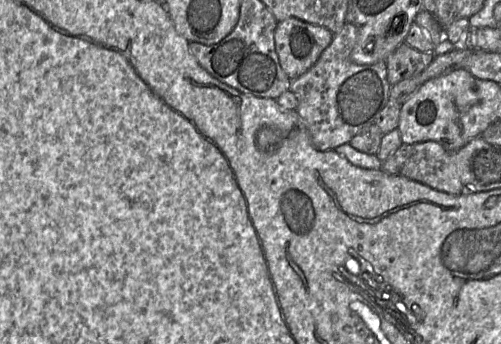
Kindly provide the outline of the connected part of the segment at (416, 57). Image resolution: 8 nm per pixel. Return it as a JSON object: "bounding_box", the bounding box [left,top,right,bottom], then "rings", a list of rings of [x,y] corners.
{"bounding_box":[386,43,434,85],"rings":[[[403,43],[386,59],[387,79],[391,85],[395,85],[420,75],[434,57],[433,52],[423,53]]]}

